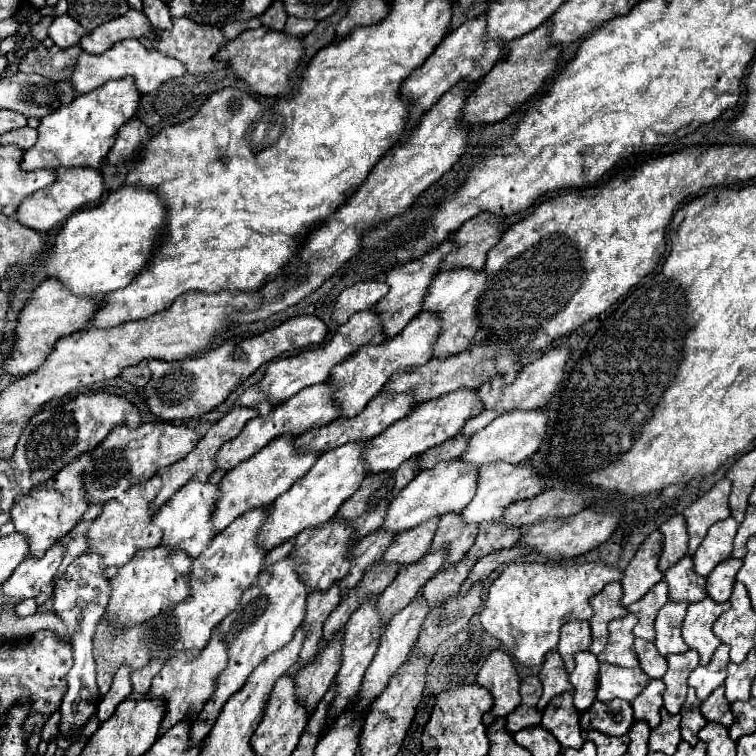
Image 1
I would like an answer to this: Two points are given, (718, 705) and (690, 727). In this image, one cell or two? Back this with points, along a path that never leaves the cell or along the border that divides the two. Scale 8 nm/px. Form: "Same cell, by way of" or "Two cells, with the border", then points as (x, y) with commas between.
Two cells, with the border (701, 701), (700, 712), (704, 715), (704, 718), (706, 718), (707, 721)

